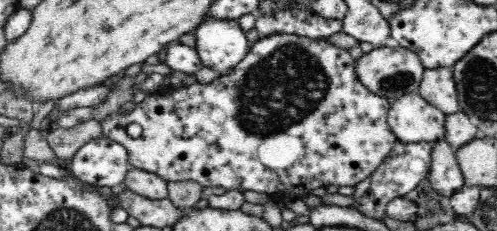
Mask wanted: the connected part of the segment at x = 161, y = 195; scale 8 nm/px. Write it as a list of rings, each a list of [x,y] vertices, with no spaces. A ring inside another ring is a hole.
[[[130,167],[125,176],[125,181],[130,191],[141,194],[146,198],[152,200],[168,198],[169,181],[155,172],[148,172],[147,170]]]

